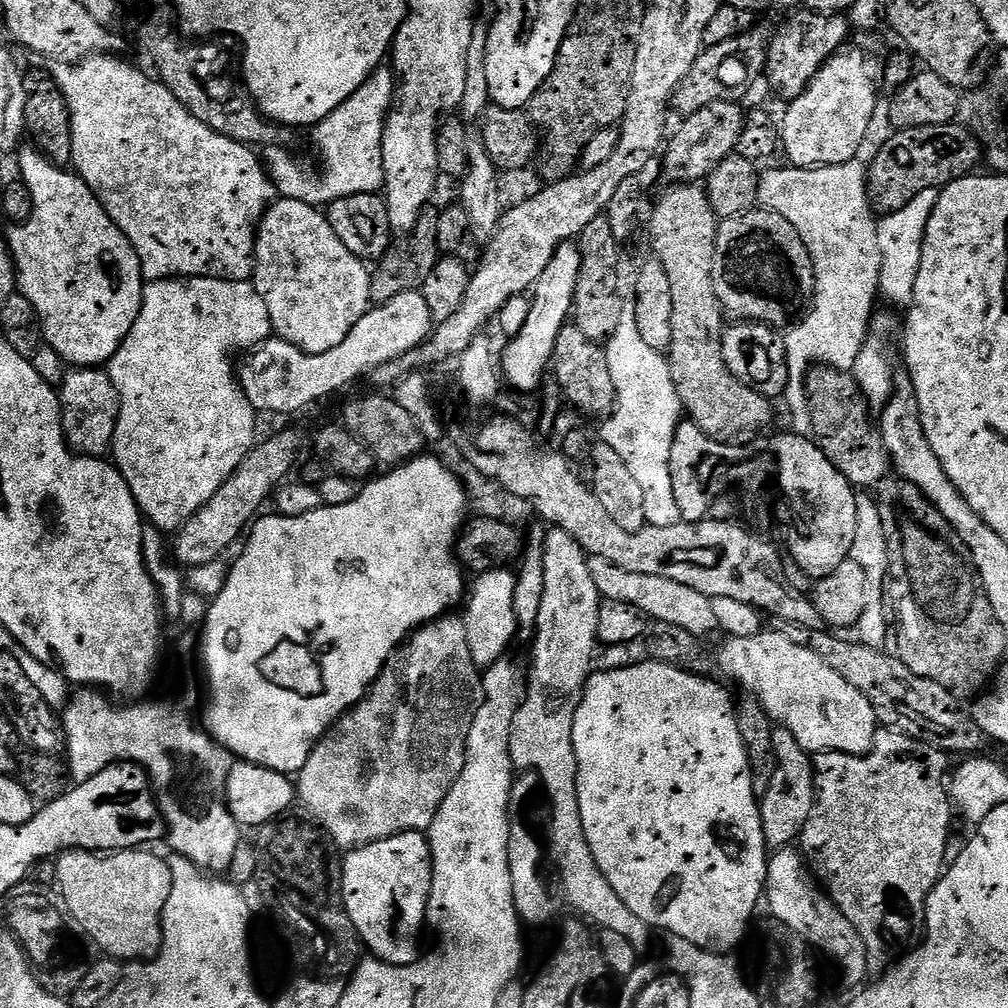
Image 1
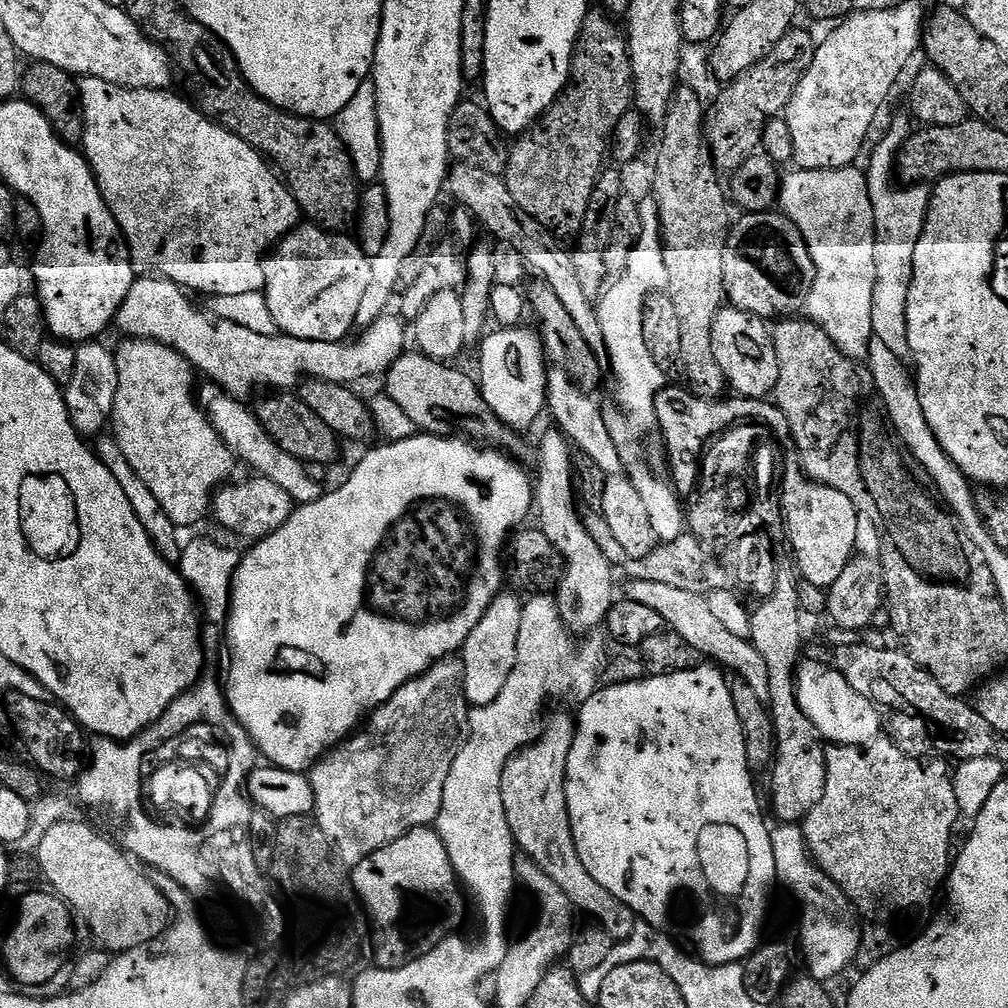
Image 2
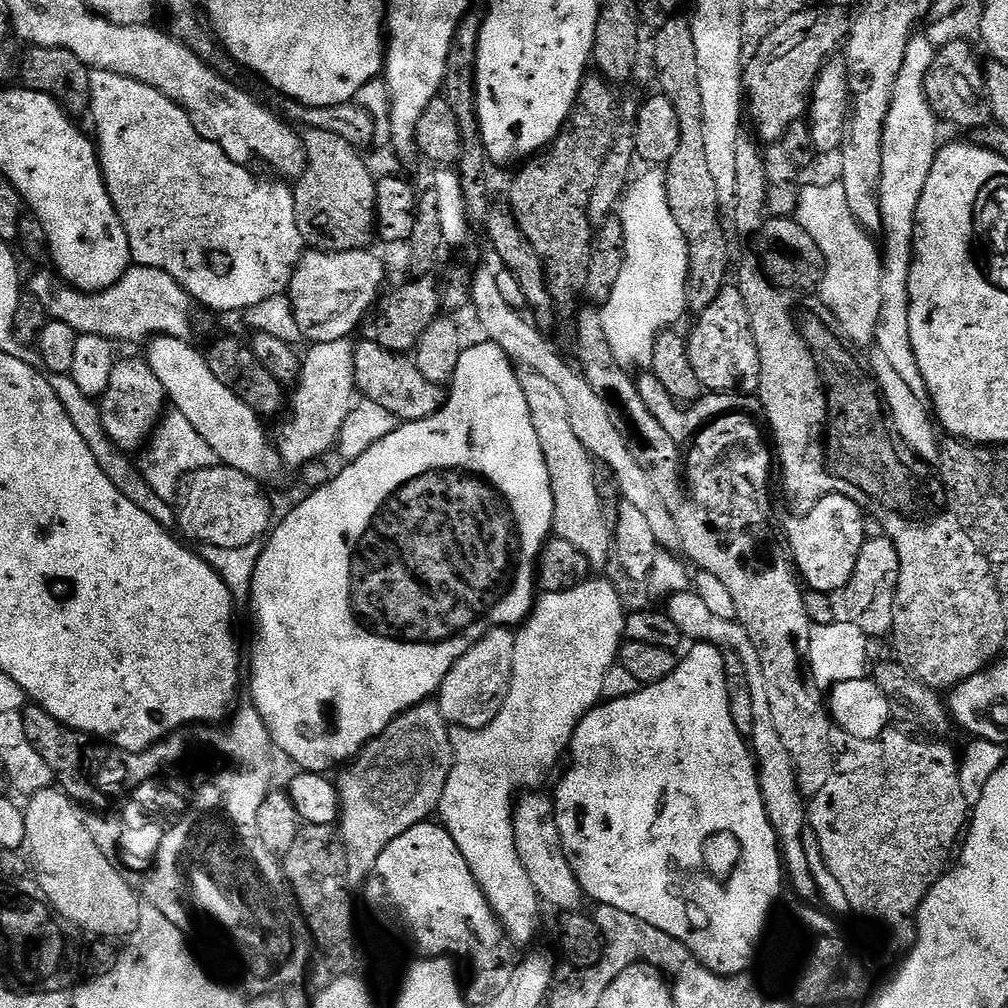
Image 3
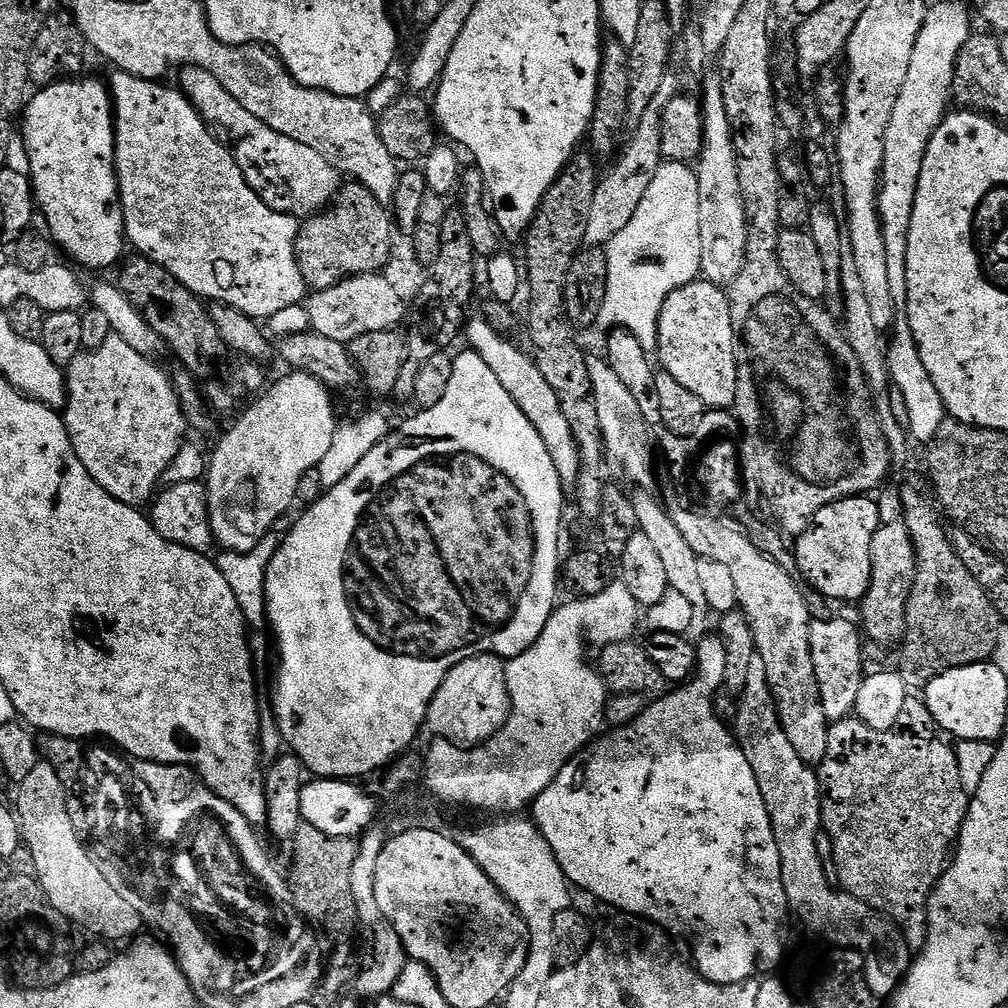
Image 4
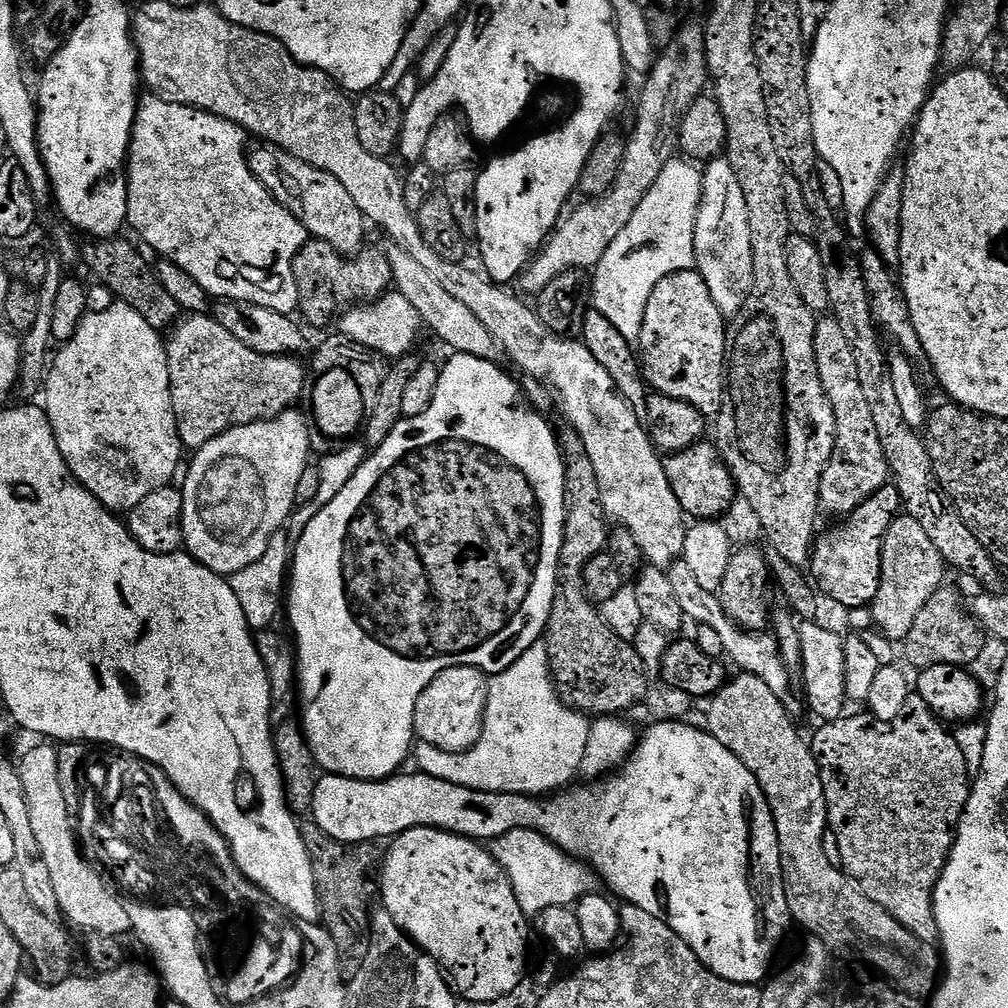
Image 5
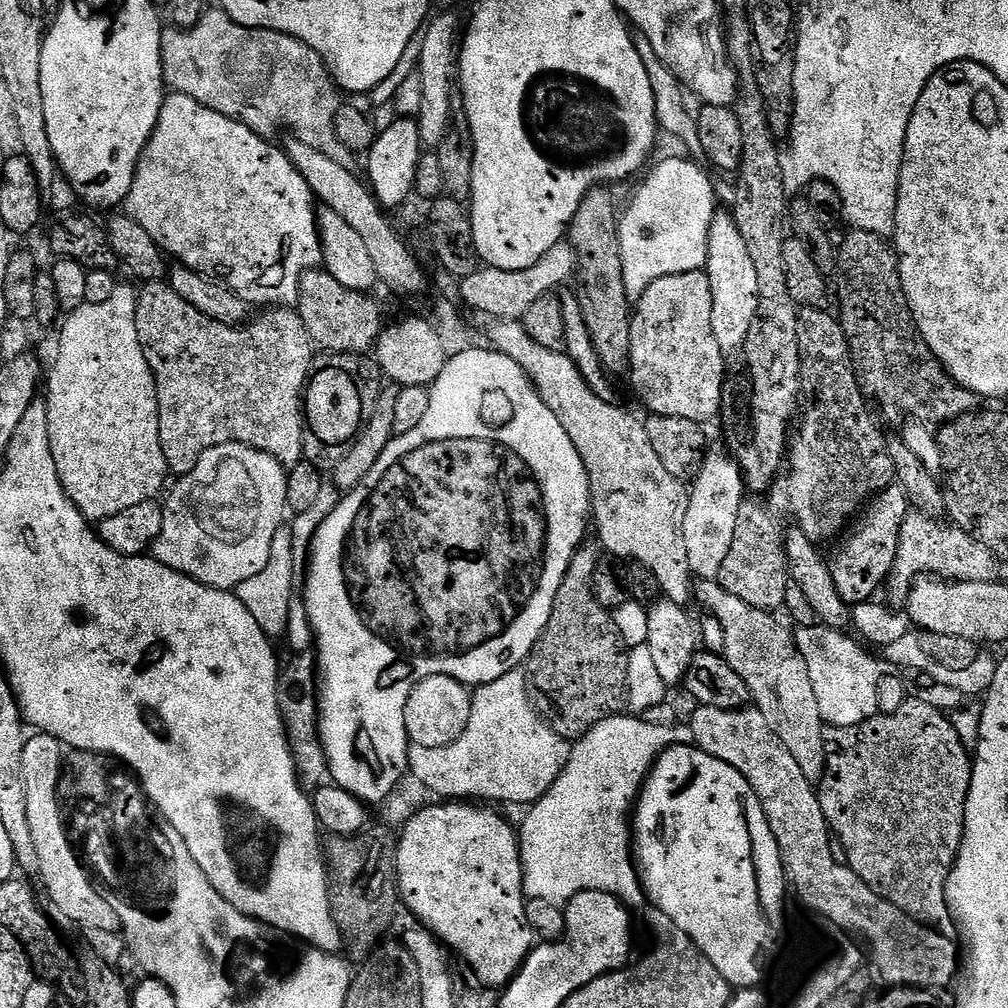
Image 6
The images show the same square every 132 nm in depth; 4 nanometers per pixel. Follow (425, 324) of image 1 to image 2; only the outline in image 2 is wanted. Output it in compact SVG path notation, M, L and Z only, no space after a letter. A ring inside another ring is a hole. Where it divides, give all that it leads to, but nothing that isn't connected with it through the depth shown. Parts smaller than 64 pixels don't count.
M151 274L141 275L130 286L126 302L116 312L115 327L121 328L125 337L134 340L157 340L170 346L192 365L197 373L205 372L211 383L226 395L248 402L259 388L266 390L292 390L305 378L325 380L345 386L355 385L355 380L387 373L388 367L404 355L405 321L396 314L378 317L359 333L353 344L349 342L310 342L277 334L254 334L238 322L221 320L211 311L199 308L185 289L173 280Z

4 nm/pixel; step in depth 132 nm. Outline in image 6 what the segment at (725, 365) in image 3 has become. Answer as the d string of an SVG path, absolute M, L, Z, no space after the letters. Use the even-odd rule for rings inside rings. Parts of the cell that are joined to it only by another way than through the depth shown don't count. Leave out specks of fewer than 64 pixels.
M707 271L670 274L650 282L646 294L635 301L632 314L632 333L630 334L630 358L628 366L632 376L632 388L640 395L640 400L653 416L670 418L690 418L701 422L715 421L724 401L724 360L726 353L714 339L710 327L710 278Z

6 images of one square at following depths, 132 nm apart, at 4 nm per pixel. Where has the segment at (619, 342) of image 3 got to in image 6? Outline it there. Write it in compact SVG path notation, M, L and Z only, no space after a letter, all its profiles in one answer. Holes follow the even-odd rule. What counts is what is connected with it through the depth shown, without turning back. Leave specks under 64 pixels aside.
M672 156L669 160L662 161L656 169L653 167L643 177L644 185L637 190L636 197L628 204L628 209L625 212L623 209L619 217L622 279L626 281L629 301L640 300L642 294L646 294L646 286L650 286L650 282L658 282L658 278L666 278L670 274L699 272L708 263L710 222L718 211L714 180L696 165L699 163L695 159L680 156Z

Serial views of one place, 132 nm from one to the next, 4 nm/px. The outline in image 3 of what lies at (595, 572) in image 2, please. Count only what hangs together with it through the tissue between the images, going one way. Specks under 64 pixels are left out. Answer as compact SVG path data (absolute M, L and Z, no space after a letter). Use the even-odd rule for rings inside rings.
M520 366L516 377L526 394L526 406L530 406L530 418L534 422L534 434L538 434L538 446L546 458L546 470L550 470L550 490L554 494L554 518L552 531L559 539L578 546L593 569L604 570L606 554L614 547L614 532L606 526L602 502L598 490L594 490L594 461L578 442L574 426L570 426L570 410L551 382L536 370Z

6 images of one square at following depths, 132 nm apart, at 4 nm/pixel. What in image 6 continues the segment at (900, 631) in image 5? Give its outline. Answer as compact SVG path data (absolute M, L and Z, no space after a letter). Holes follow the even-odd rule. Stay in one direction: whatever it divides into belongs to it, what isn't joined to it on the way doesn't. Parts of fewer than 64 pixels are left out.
M912 510L906 522L902 522L902 530L898 534L898 554L886 581L889 605L903 605L907 601L909 588L927 576L949 582L993 582L997 579L998 561L995 554L979 544L970 533L941 520L935 515Z

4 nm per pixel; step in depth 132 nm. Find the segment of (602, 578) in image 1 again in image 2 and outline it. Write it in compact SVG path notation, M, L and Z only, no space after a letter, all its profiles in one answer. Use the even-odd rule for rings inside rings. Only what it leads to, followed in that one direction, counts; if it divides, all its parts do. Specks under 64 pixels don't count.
M630 580L626 583L625 597L634 602L639 602L660 614L663 623L671 630L678 633L690 646L694 646L699 655L712 658L713 663L720 665L727 671L736 672L745 678L750 685L750 690L766 696L769 692L769 678L766 662L749 639L738 638L723 626L722 622L710 611L708 599L701 593L679 590L674 586L663 585L660 582L642 582Z

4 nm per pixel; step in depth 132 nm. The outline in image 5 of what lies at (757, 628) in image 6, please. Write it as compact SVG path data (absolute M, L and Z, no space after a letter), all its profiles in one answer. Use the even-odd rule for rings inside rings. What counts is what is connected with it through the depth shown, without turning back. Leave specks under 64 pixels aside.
M682 558L677 560L671 568L667 569L667 574L670 578L670 587L674 590L674 598L678 598L685 617L691 623L693 620L693 625L705 624L710 626L710 630L715 630L722 637L724 656L727 659L732 659L741 668L741 673L762 678L762 682L766 682L766 686L770 686L770 690L774 690L774 694L781 698L787 697L787 692L792 688L793 673L783 662L779 642L776 640L775 635L768 630L745 632L743 628L739 628L728 617L726 610L722 610L722 602L719 595L704 589L698 583L695 574L691 572L690 566L686 566L686 562Z

